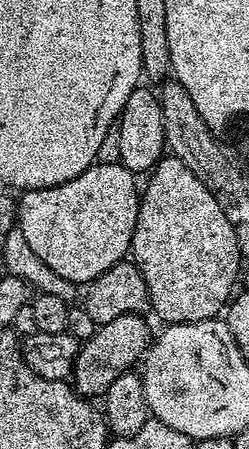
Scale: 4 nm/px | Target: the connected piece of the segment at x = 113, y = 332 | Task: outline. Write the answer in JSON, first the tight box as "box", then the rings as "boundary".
{"box":[70,313,150,399],"boundary":[[[138,313],[134,315],[122,315],[118,319],[110,319],[110,323],[97,327],[91,339],[81,344],[80,350],[77,351],[76,360],[73,363],[72,374],[70,376],[71,384],[80,396],[89,399],[103,398],[110,385],[119,376],[129,372],[133,368],[132,364],[136,360],[139,362],[149,352],[150,336],[148,337],[148,325],[144,320],[145,318]]]}

